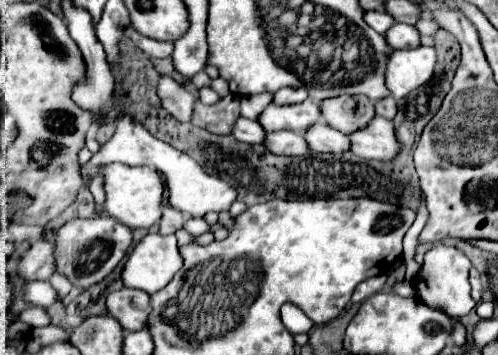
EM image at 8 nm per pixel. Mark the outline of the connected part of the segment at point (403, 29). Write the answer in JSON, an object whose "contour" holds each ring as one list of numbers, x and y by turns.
{"contour":[[395,24,389,32,387,32,387,42,391,48,419,48,419,32,415,26,409,24]]}

